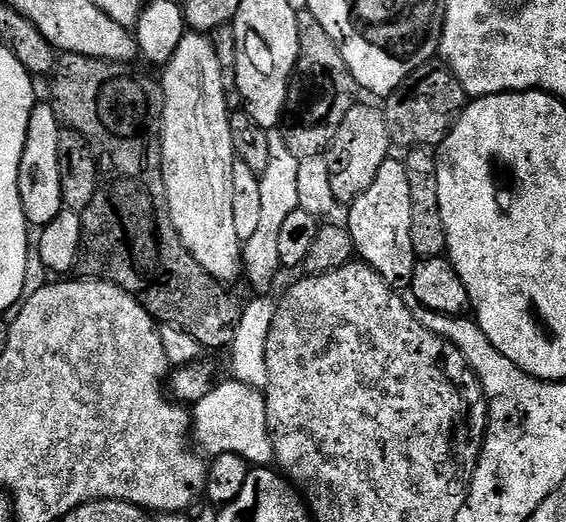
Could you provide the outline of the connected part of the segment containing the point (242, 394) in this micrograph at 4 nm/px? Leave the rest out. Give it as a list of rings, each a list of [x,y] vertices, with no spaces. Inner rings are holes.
[[[226,378],[223,384],[222,381],[215,383],[214,389],[193,405],[192,440],[210,458],[220,454],[240,454],[240,458],[247,460],[251,466],[273,465],[274,443],[270,437],[268,406],[263,389],[253,388],[233,378]]]

